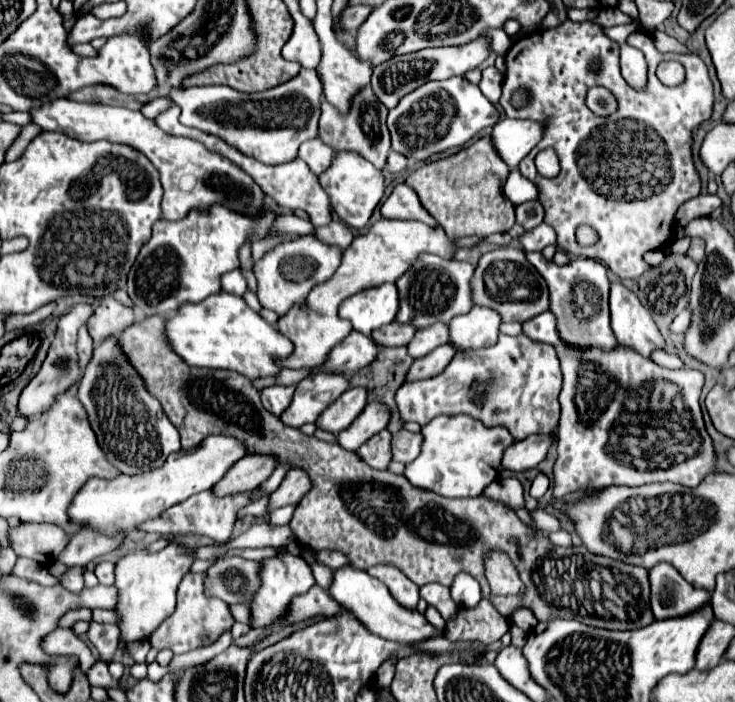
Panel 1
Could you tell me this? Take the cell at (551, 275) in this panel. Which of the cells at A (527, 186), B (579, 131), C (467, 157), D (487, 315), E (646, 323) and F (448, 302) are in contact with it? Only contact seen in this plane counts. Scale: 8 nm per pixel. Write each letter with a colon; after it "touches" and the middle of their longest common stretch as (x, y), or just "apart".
A: apart
B: touches (594, 259)
C: apart
D: apart
E: touches (609, 314)
F: apart

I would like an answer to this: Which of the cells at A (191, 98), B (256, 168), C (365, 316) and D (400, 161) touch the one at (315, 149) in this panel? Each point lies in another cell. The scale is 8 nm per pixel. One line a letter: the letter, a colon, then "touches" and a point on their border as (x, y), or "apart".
A: touches (302, 143)
B: touches (307, 166)
C: apart
D: apart

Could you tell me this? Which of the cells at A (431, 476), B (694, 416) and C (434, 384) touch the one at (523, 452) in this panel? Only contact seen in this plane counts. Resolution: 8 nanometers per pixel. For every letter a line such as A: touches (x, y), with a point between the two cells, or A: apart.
A: touches (504, 453)
B: touches (555, 441)
C: touches (533, 434)

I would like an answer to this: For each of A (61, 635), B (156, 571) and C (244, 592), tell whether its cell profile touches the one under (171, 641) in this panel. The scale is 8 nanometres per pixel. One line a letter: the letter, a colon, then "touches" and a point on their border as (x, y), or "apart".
A: apart
B: touches (174, 607)
C: touches (206, 594)

